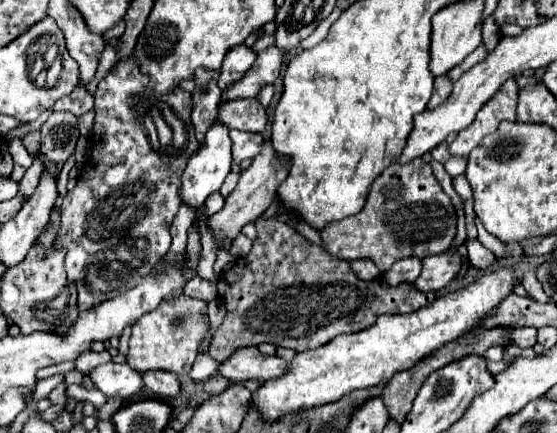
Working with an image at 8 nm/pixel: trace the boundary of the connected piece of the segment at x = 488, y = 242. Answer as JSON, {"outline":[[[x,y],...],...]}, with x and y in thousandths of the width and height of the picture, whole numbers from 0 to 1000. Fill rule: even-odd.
{"outline":[[[853,503],[853,517],[858,531],[856,552],[880,580],[883,580],[890,596],[901,596],[907,591],[907,575],[903,561],[878,540],[867,524],[860,503]]]}

